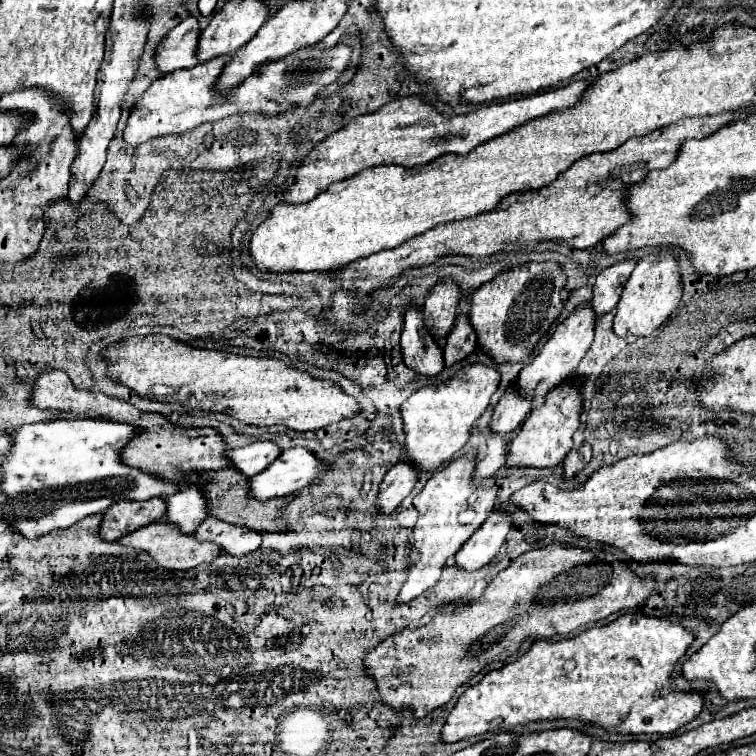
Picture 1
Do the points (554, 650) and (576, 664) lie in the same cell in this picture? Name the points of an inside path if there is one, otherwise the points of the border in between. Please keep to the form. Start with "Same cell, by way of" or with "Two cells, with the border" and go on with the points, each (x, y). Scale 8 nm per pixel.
Same cell, by way of (581, 651)

